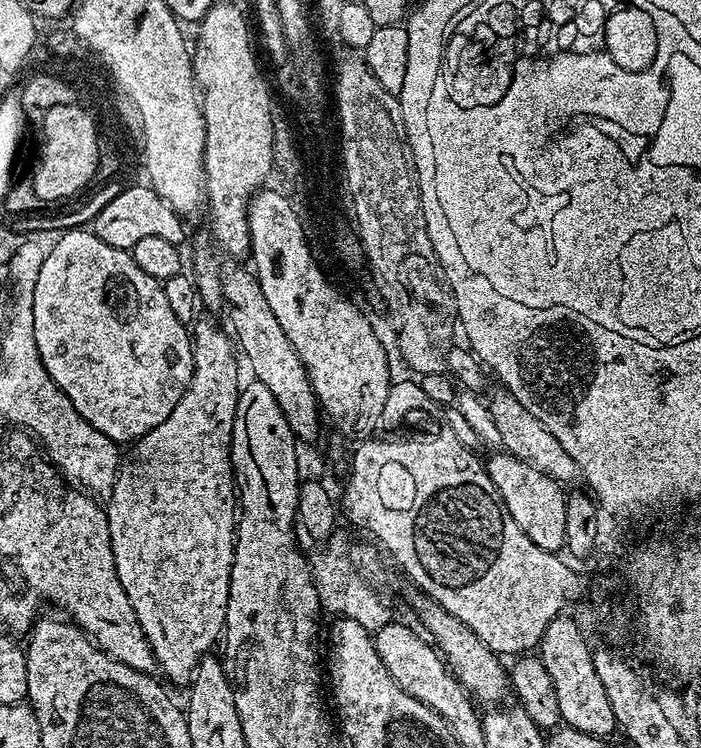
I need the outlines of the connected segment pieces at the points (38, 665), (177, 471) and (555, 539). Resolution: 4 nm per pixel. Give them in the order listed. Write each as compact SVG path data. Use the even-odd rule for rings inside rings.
M41 615L29 631L25 645L27 658L27 701L35 714L39 726L46 724L46 704L50 704L52 688L56 694L80 696L93 681L104 680L104 674L118 668L118 662L111 659L81 631L76 624L57 616Z
M203 318L197 319L191 325L192 377L188 383L188 389L182 394L178 406L174 406L174 410L170 410L170 418L166 418L166 422L158 422L158 426L154 426L154 430L150 430L145 436L140 437L139 440L131 445L132 453L129 454L128 461L125 459L119 465L119 471L116 473L112 491L106 500L108 501L108 504L106 503L106 511L108 525L110 526L110 542L112 543L118 582L122 582L122 590L126 590L126 598L130 598L130 606L134 606L134 614L138 614L138 622L142 626L142 634L146 634L146 642L150 642L150 650L156 659L157 669L161 673L164 671L174 683L184 685L191 681L192 673L200 665L200 659L213 651L212 643L215 640L217 643L224 631L228 591L230 590L230 578L232 577L232 553L238 527L238 493L234 483L230 449L242 379L240 380L240 368L236 365L238 352L234 347L233 337L225 329L224 332L214 321L203 320Z
M500 450L498 454L487 457L485 468L488 477L502 500L506 502L510 516L518 523L522 532L540 549L547 552L561 551L565 547L566 534L566 492L559 481L543 474L536 467Z

